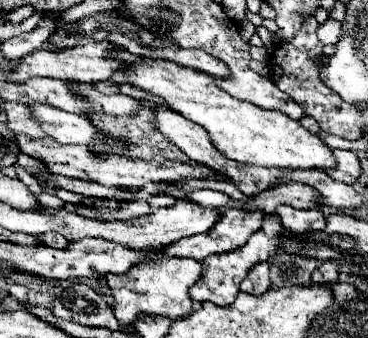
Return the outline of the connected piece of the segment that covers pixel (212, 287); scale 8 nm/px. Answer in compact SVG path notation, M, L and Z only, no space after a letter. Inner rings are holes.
M272 213L266 217L266 225L262 225L262 229L258 233L254 233L254 237L250 237L250 241L246 241L246 245L242 245L242 249L234 249L234 253L216 253L206 257L204 261L204 273L202 277L190 287L188 295L194 301L212 301L214 305L230 305L234 303L238 291L240 291L240 281L248 275L248 271L256 265L271 261L278 253L278 237L282 237L282 221L278 221L278 213Z

